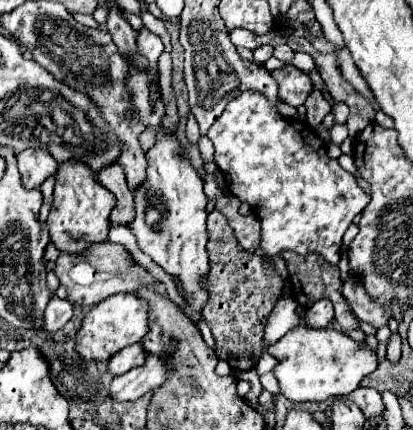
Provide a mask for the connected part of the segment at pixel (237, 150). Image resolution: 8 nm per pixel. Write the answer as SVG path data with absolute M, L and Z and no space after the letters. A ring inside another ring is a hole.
M251 89L225 107L219 121L211 125L207 137L215 147L215 163L225 177L227 191L241 199L241 203L247 203L259 217L261 247L267 255L277 257L283 249L289 249L299 255L317 253L327 261L339 261L341 237L371 197L357 185L351 173L347 173L335 159L327 157L325 143L309 125L305 127L303 123L293 123L281 117L277 107L271 105L263 93Z

